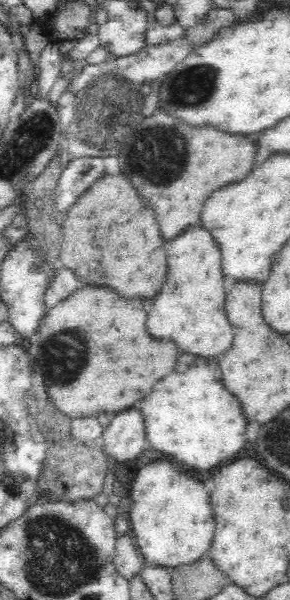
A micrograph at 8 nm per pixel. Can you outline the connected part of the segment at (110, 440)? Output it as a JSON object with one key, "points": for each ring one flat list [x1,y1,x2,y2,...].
{"points":[[137,407,120,412,110,421,101,436,105,446,101,448,109,460,119,464,139,458,141,453,151,450,144,431,142,416]]}

